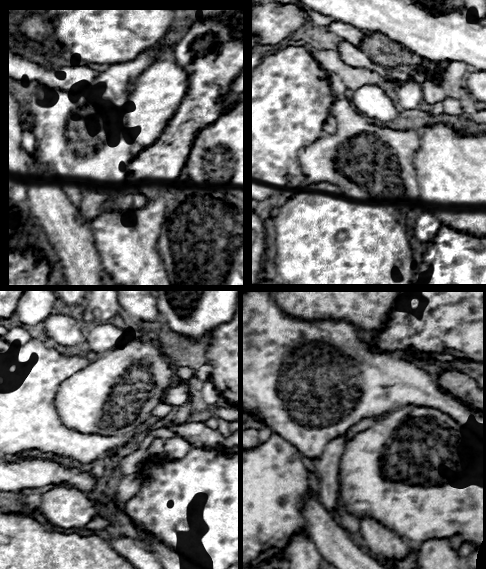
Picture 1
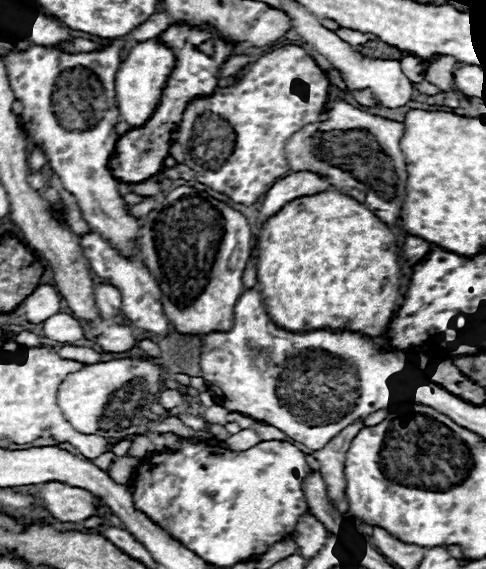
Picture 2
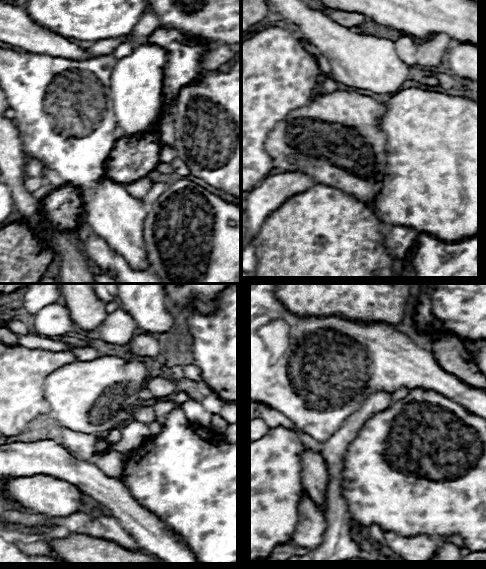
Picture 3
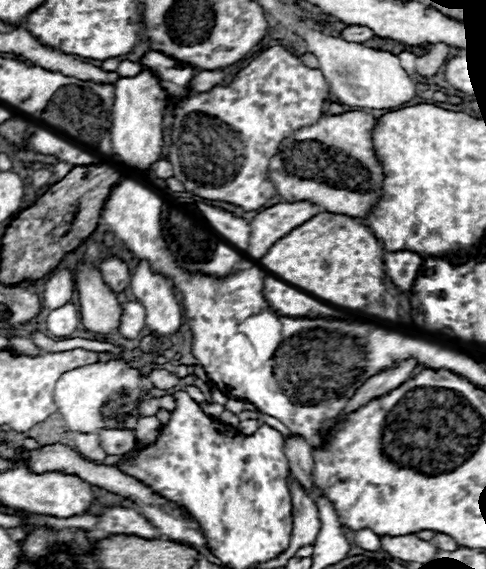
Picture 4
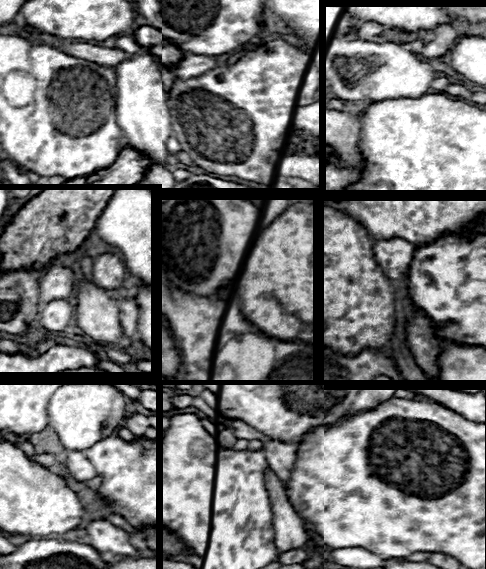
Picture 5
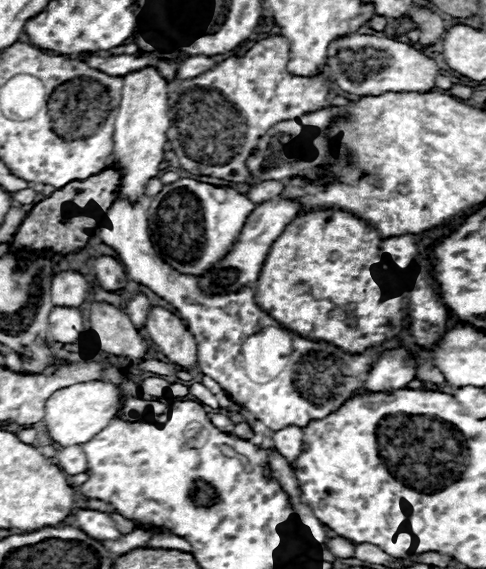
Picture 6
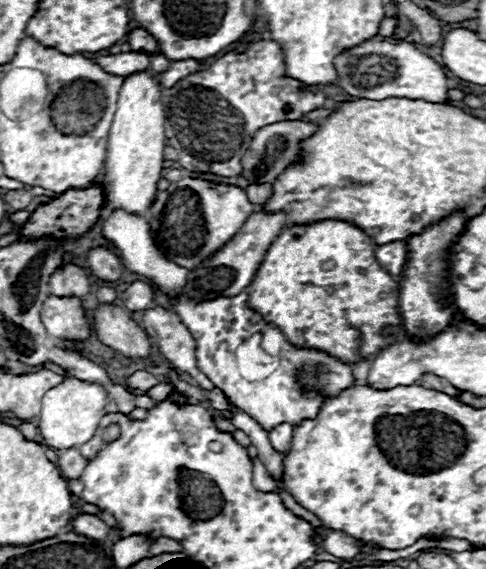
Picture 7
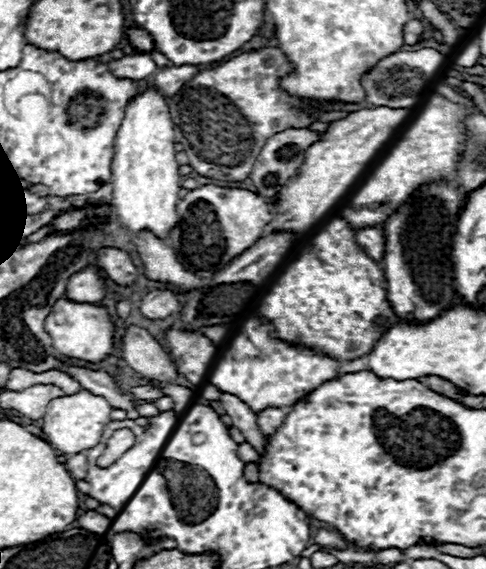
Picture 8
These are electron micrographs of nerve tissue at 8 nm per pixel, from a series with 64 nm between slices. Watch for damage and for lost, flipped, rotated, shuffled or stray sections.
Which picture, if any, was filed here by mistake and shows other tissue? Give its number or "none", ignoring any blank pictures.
none

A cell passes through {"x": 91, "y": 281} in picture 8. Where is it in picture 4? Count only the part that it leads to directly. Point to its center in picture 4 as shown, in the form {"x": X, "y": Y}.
{"x": 59, "y": 289}

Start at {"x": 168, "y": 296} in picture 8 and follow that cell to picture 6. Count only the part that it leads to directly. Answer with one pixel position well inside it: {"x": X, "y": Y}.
{"x": 138, "y": 308}

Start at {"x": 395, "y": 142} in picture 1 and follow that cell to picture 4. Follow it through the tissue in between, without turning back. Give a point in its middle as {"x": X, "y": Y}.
{"x": 340, "y": 170}

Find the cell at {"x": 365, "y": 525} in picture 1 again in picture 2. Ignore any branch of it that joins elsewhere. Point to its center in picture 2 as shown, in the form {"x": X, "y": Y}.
{"x": 404, "y": 557}

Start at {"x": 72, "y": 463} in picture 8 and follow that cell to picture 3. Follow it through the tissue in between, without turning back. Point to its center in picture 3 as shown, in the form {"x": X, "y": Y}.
{"x": 82, "y": 445}

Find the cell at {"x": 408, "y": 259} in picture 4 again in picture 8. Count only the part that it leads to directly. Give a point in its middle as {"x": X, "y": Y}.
{"x": 371, "y": 241}

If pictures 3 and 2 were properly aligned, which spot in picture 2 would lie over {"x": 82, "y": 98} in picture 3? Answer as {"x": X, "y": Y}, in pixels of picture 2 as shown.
{"x": 86, "y": 95}

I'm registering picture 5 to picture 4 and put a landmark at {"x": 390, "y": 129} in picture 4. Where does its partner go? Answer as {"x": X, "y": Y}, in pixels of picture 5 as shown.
{"x": 392, "y": 120}

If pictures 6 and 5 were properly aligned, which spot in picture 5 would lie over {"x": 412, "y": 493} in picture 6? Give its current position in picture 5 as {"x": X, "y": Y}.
{"x": 411, "y": 496}

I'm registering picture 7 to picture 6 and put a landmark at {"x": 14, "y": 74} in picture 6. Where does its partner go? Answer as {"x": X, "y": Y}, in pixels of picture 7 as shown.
{"x": 16, "y": 70}

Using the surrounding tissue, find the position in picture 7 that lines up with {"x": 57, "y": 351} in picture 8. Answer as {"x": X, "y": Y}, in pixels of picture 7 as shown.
{"x": 47, "y": 341}

